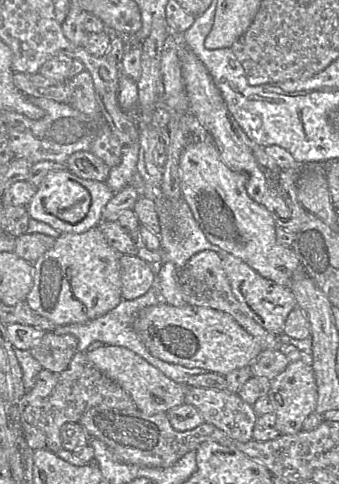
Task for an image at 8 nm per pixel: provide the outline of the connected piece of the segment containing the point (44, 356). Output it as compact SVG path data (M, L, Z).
M46 332L29 352L43 369L60 374L77 352L77 339L69 334Z

